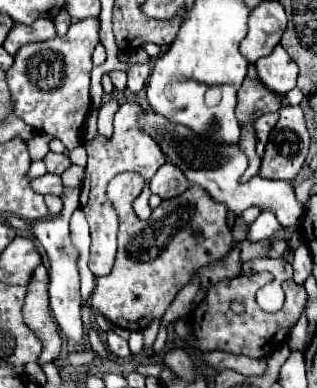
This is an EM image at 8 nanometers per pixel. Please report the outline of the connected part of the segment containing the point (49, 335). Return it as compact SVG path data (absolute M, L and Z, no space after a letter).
M40 264L34 270L34 278L30 278L22 314L26 326L36 334L42 344L38 364L42 366L46 362L54 362L60 356L62 338L48 308L48 268L44 264Z

